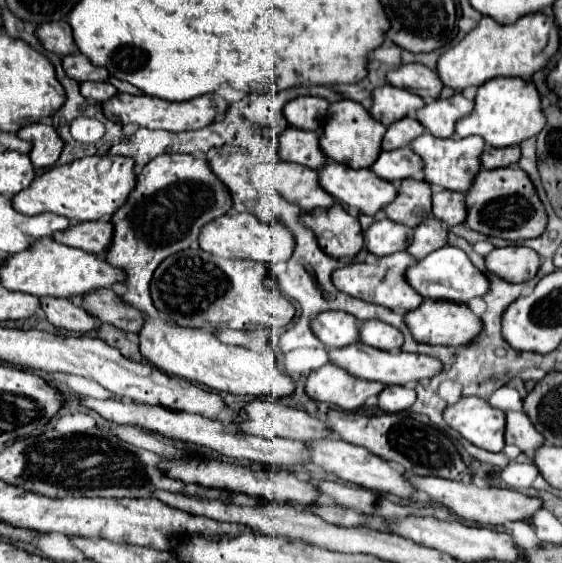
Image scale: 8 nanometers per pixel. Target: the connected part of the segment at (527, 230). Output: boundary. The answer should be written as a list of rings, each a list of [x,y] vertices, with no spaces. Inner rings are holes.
[[[520,167],[506,169],[482,169],[474,179],[468,193],[464,193],[468,229],[474,229],[488,237],[500,237],[506,241],[520,241],[538,237],[546,229],[546,211],[536,195],[536,189],[528,175]]]

